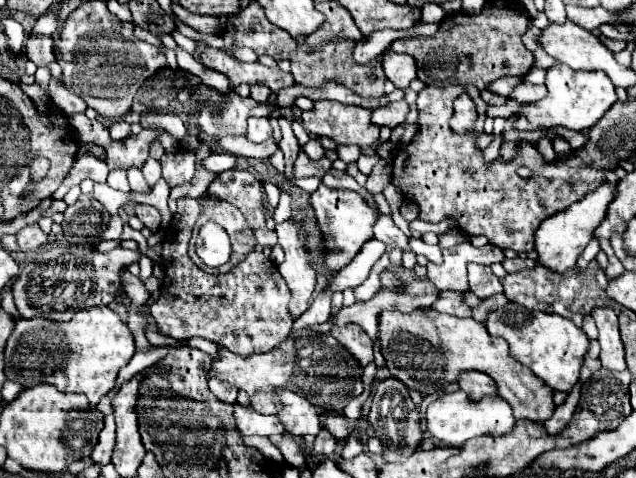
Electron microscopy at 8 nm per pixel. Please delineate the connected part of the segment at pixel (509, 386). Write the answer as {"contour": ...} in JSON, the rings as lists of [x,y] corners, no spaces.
{"contour":[[[386,311],[380,315],[380,337],[382,355],[390,375],[402,381],[408,389],[416,389],[424,395],[440,393],[444,385],[454,383],[460,371],[482,371],[496,381],[498,395],[508,401],[516,419],[528,419],[544,423],[554,413],[552,401],[554,389],[546,387],[530,369],[516,363],[508,353],[508,343],[500,337],[490,337],[484,323],[472,317],[458,319],[454,315],[428,311],[412,311],[410,315]]]}

